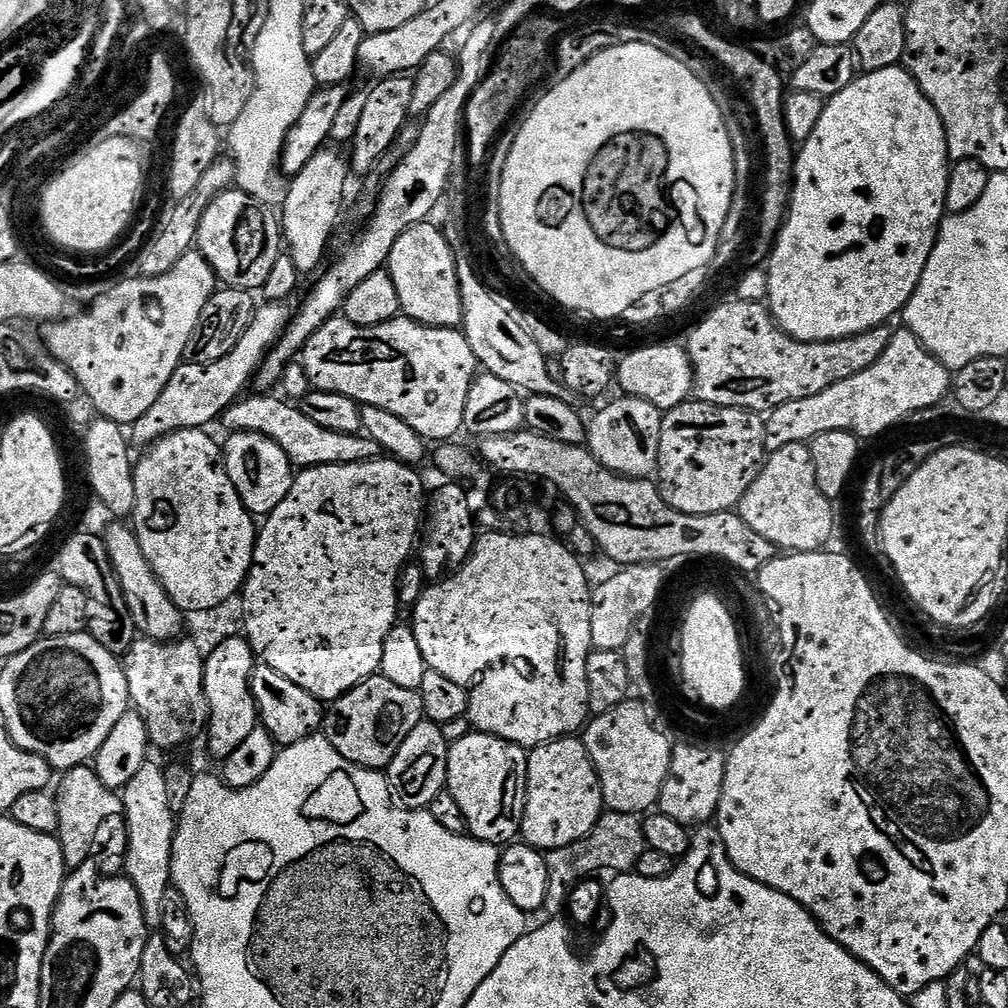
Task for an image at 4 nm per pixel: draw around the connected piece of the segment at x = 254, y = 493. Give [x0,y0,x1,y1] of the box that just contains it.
[222,432,294,518]

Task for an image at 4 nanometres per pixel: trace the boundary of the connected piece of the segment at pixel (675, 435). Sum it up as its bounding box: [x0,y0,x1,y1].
[658,402,766,516]

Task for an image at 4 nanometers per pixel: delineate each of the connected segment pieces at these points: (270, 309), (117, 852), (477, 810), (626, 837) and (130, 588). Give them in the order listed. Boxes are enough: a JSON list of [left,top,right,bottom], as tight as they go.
[[130,302,290,448],[56,764,128,868],[446,731,528,846],[544,811,645,917],[102,522,185,642]]

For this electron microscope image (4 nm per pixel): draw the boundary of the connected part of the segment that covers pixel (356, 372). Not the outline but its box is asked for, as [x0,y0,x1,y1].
[302,318,478,442]

